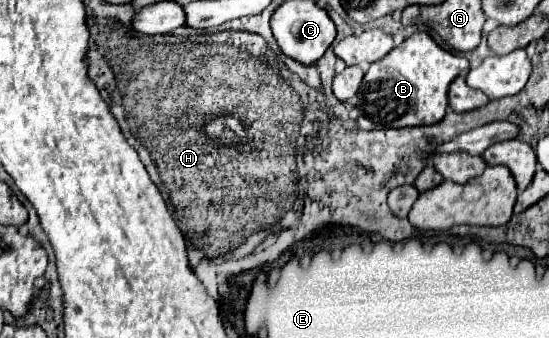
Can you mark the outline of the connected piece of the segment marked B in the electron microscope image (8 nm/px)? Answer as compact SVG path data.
M415 32L401 46L393 48L383 60L373 62L359 88L359 118L361 130L429 126L443 120L448 106L449 84L463 70L469 70L465 56L451 54L437 46L427 32Z

